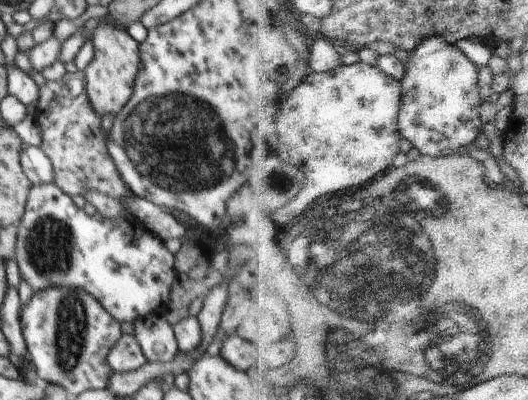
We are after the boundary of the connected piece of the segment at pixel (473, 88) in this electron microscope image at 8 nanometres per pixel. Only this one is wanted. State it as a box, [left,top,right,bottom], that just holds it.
[399,34,483,158]

